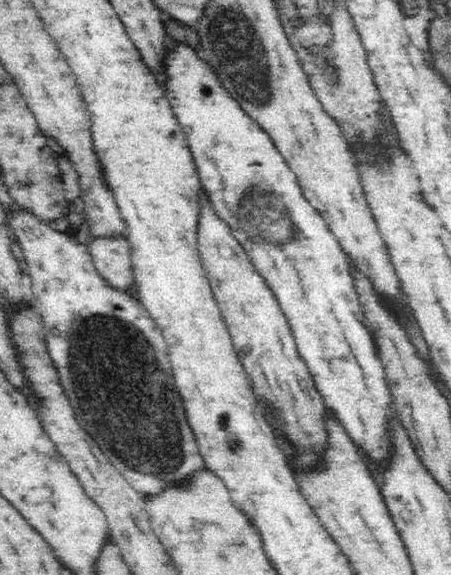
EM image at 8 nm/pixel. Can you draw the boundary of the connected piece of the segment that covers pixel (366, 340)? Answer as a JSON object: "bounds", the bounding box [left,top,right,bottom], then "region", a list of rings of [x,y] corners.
{"bounds":[159,35,392,466],"region":[[[168,35],[159,68],[166,97],[171,102],[193,153],[202,188],[210,193],[219,216],[231,225],[232,233],[277,295],[281,308],[287,314],[300,355],[308,364],[314,385],[323,397],[323,405],[335,409],[359,447],[368,453],[375,466],[380,465],[384,457],[381,430],[384,429],[384,415],[392,397],[368,320],[364,317],[352,278],[348,275],[350,257],[345,255],[327,221],[304,195],[299,178],[287,164],[270,134],[258,126],[243,106],[228,93],[219,74],[203,55],[203,51],[191,45],[186,37]]]}

